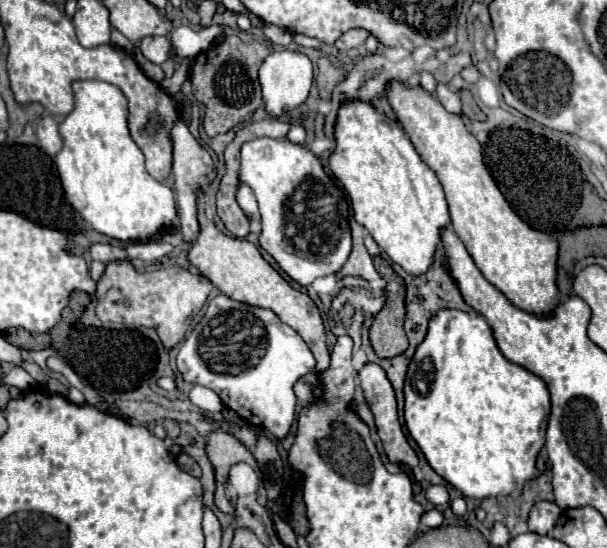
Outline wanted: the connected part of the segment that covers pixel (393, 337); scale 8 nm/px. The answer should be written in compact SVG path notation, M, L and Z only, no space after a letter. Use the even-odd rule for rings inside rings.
M381 258L375 260L377 272L387 280L387 302L383 310L375 316L373 326L369 330L371 344L379 358L395 358L403 354L409 346L409 340L405 336L403 320L405 320L405 282L395 270Z

